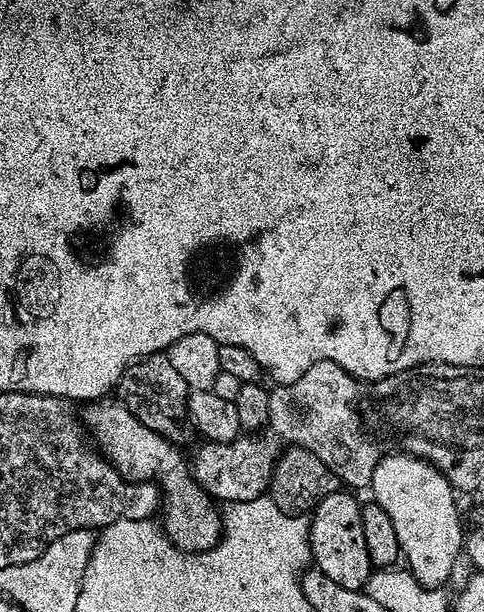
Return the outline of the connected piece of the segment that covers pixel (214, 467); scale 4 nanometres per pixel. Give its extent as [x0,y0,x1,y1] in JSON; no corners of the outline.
[191,411,285,504]

